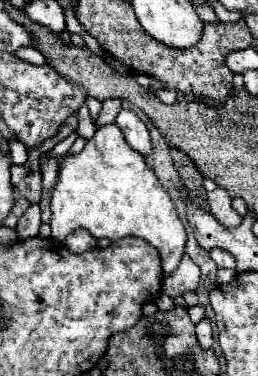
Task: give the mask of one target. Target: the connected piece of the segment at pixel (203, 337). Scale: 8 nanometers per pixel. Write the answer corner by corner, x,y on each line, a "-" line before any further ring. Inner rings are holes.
202,319
198,325
196,325
196,337
198,337
198,343
202,349
210,349
212,347
212,327
210,327
210,321
208,319

